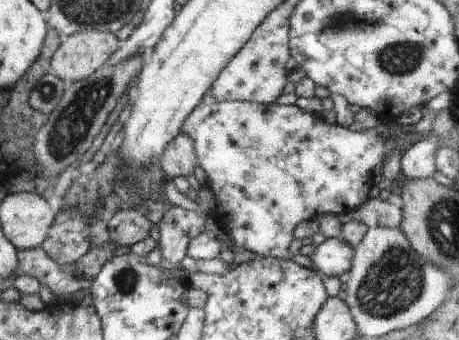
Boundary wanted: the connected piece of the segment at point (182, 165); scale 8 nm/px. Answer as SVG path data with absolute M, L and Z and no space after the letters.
M183 131L176 136L176 141L164 148L164 153L159 157L165 180L174 179L184 175L189 176L196 167L196 155L194 155L195 144L192 138Z

